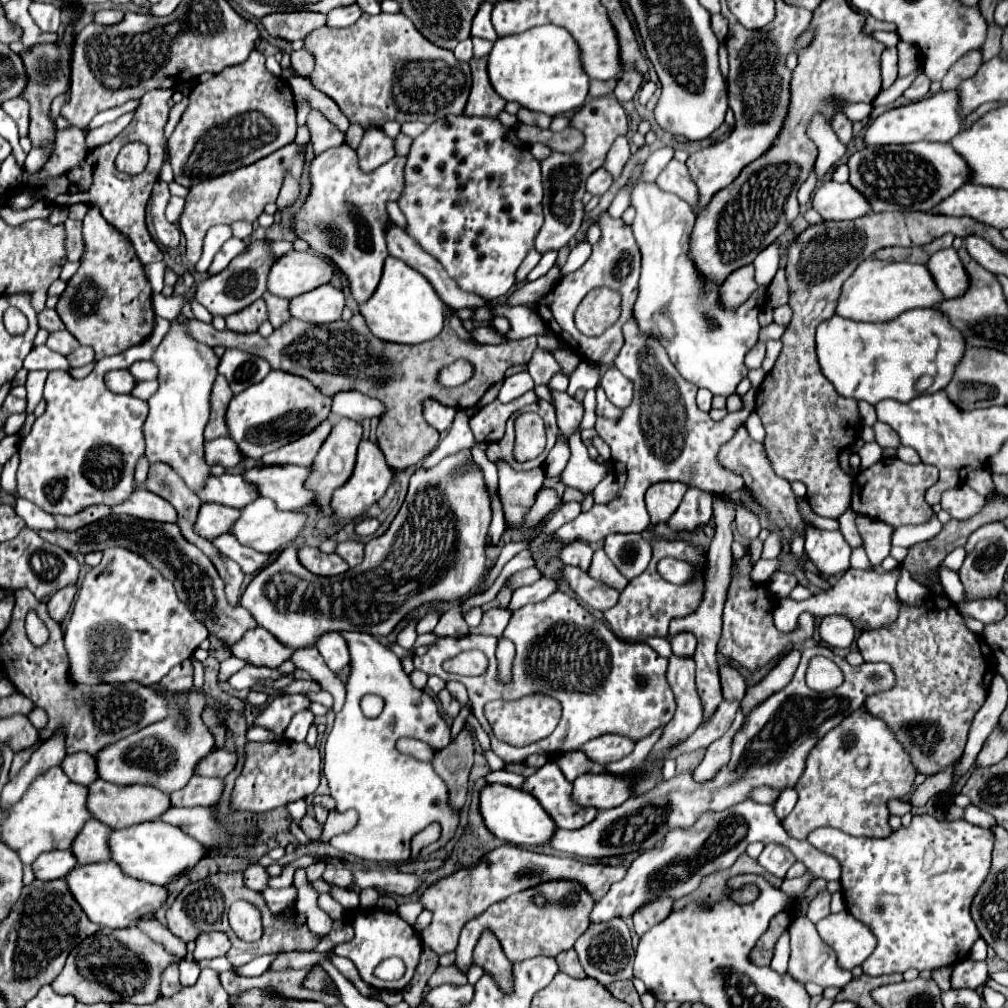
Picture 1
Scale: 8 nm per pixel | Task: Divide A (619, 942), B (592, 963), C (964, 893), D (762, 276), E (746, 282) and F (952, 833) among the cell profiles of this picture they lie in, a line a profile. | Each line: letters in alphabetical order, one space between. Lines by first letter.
A B
C F
D
E

